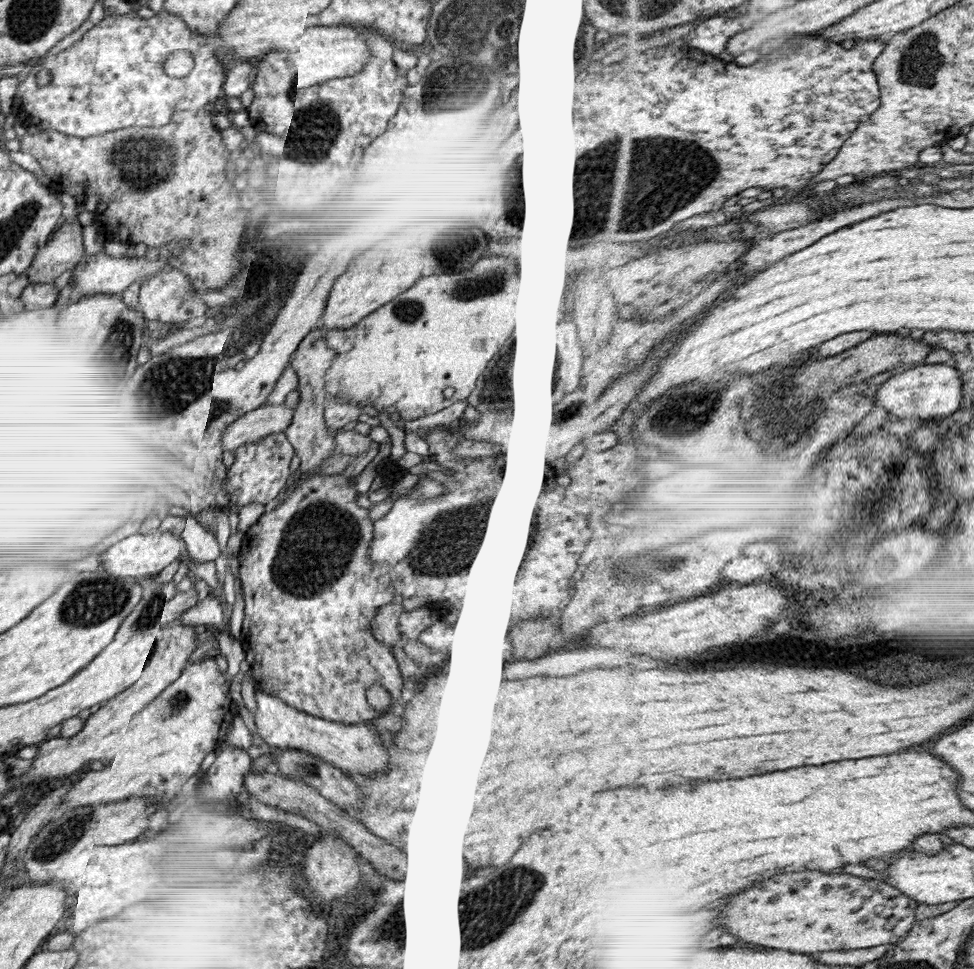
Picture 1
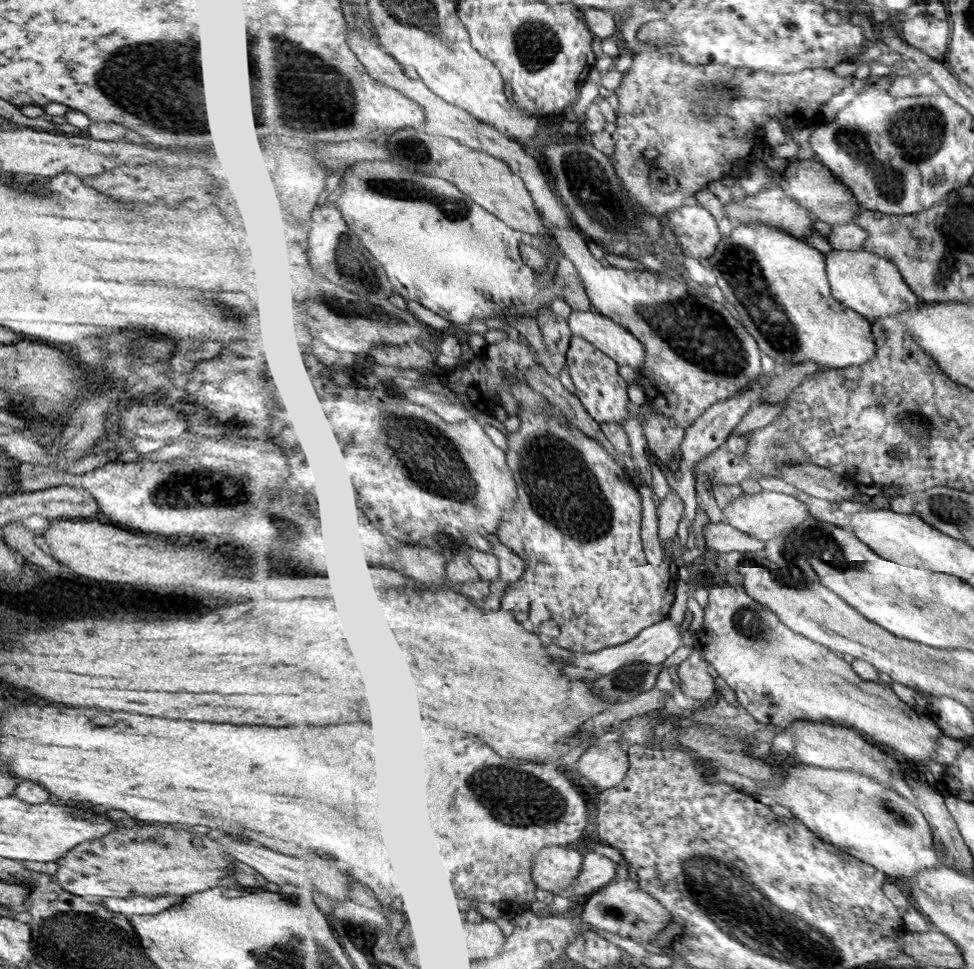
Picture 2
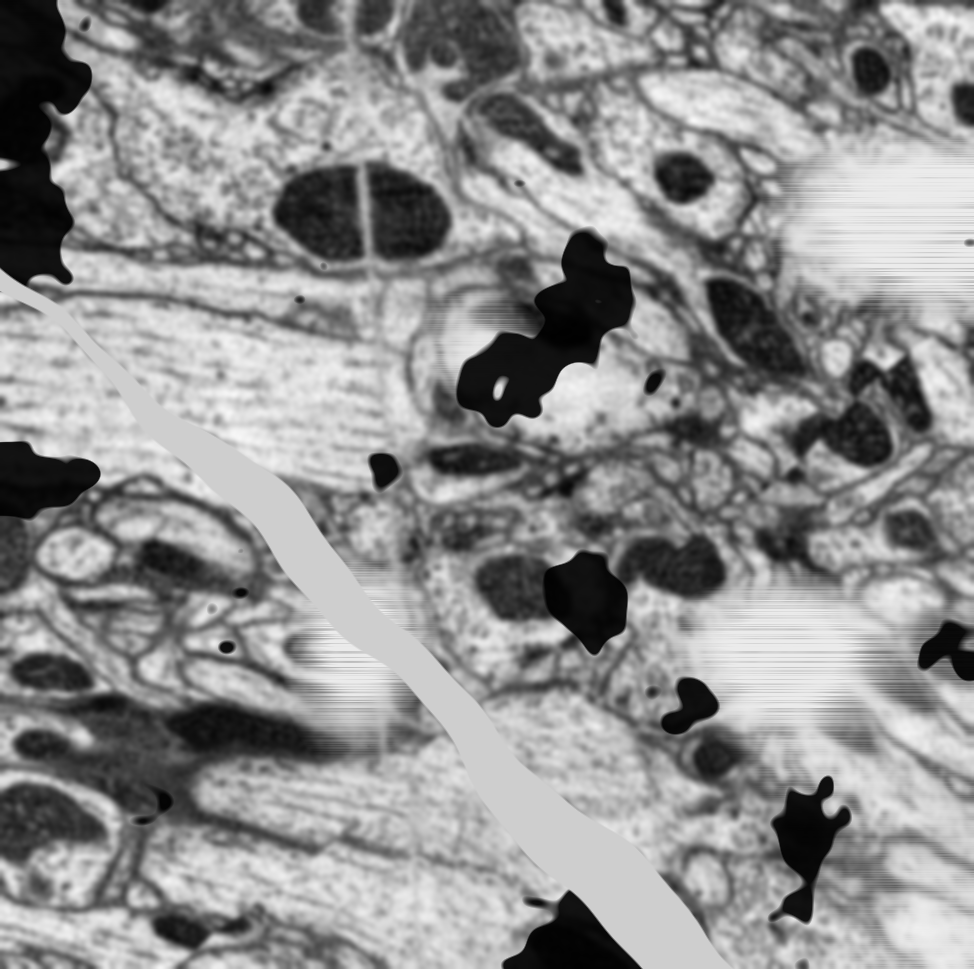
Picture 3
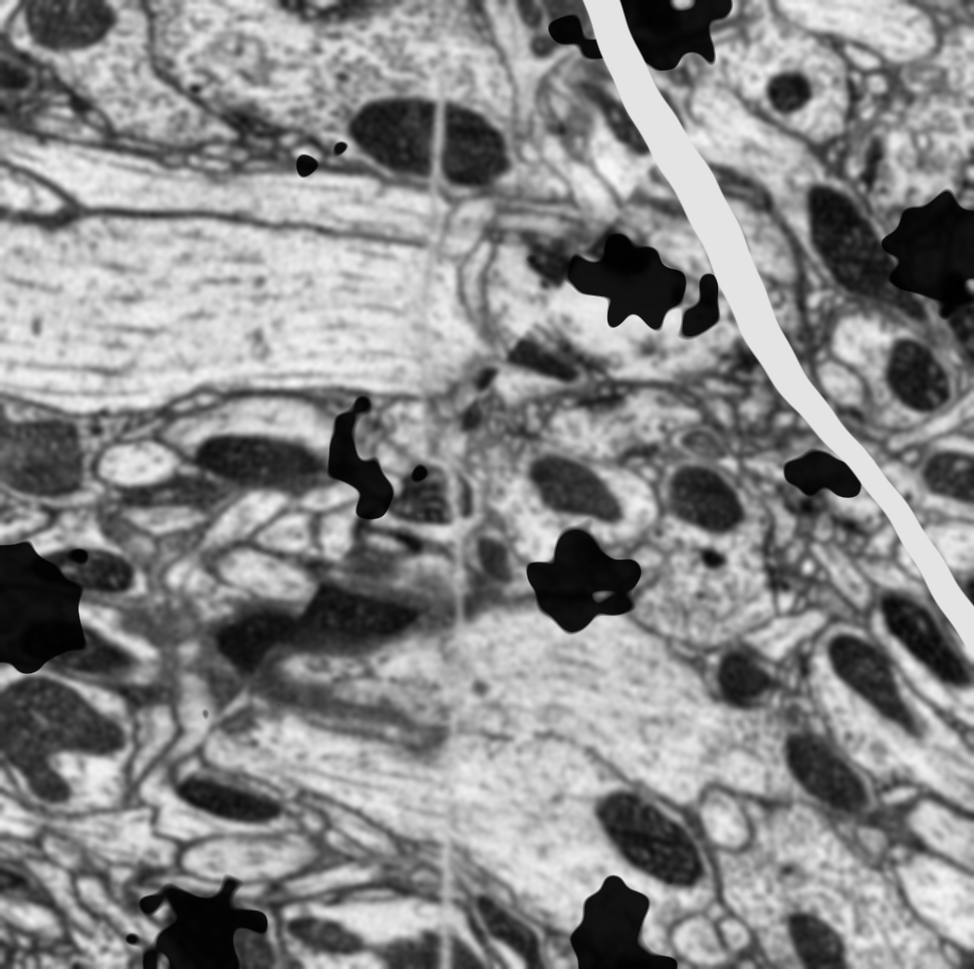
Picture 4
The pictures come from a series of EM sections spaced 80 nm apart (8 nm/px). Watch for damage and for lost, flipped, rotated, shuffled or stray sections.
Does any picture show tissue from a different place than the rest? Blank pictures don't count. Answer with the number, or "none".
none

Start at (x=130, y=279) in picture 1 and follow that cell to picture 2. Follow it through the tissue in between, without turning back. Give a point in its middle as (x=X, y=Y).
(x=772, y=208)

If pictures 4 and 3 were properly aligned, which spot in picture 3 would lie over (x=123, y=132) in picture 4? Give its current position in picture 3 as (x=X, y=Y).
(x=99, y=237)

